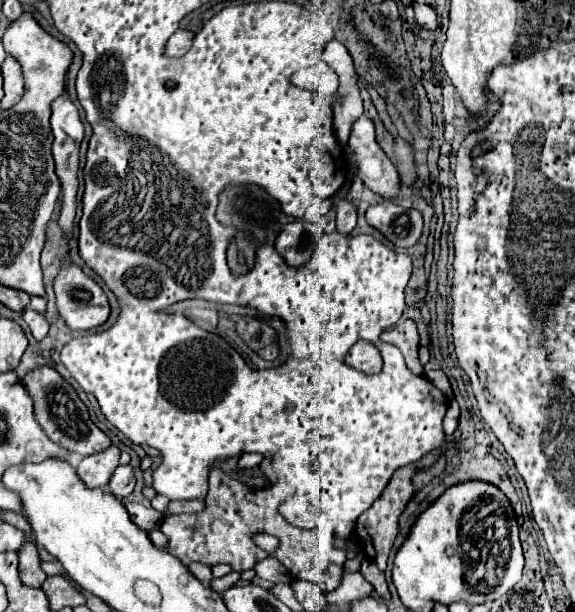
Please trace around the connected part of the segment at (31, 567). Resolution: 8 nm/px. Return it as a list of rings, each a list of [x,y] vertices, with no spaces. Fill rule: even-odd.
[[[33,541],[21,545],[17,551],[19,555],[19,577],[27,587],[39,587],[41,581],[45,581],[45,573],[39,567],[39,555],[37,555],[37,545]]]

